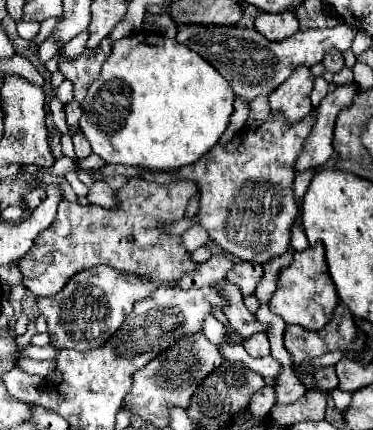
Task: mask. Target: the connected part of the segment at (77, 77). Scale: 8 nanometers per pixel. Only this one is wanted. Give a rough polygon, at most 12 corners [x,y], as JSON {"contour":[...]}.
{"contour":[[111,38],[77,58],[59,58],[59,72],[73,82],[75,100],[85,100],[91,82],[111,52]]}

